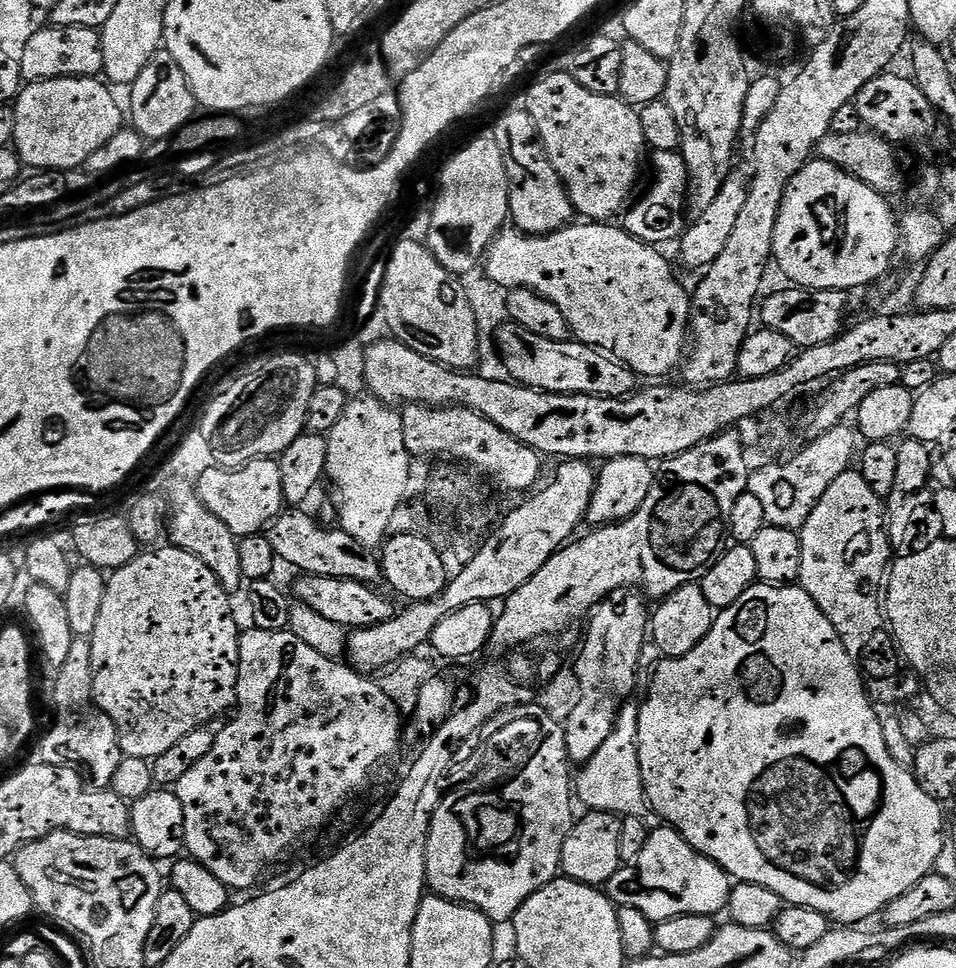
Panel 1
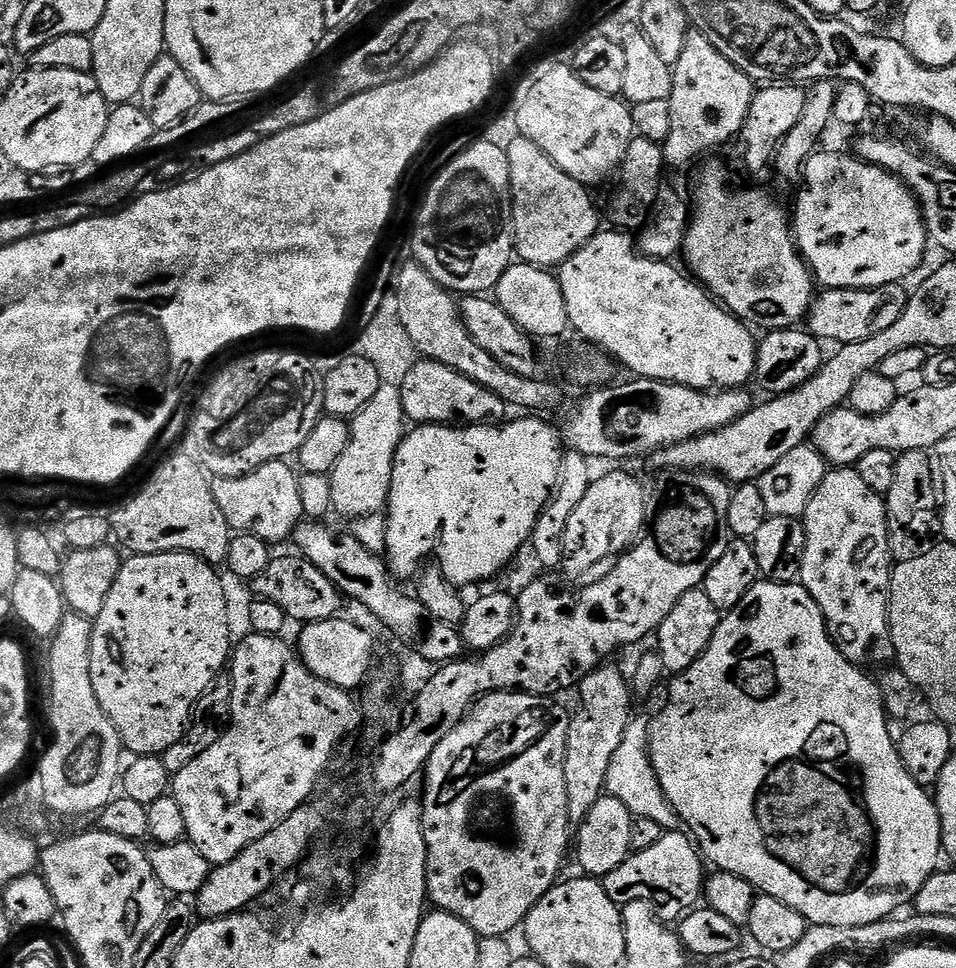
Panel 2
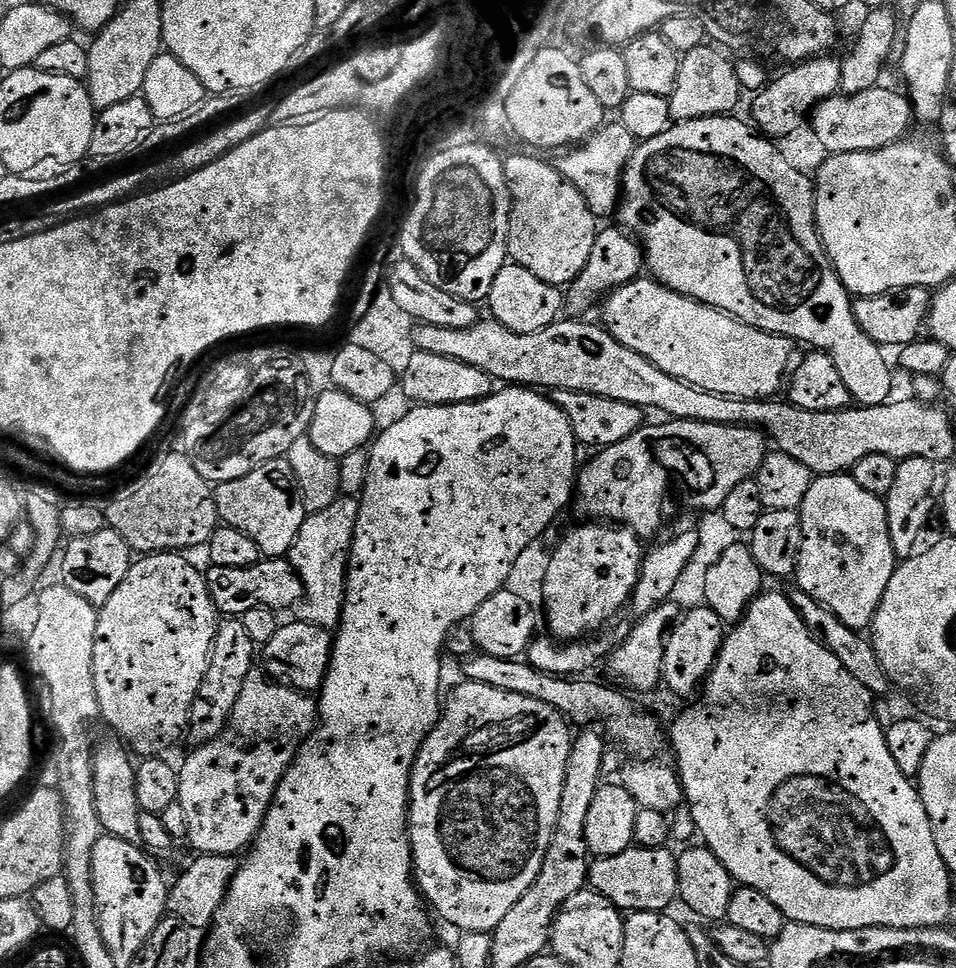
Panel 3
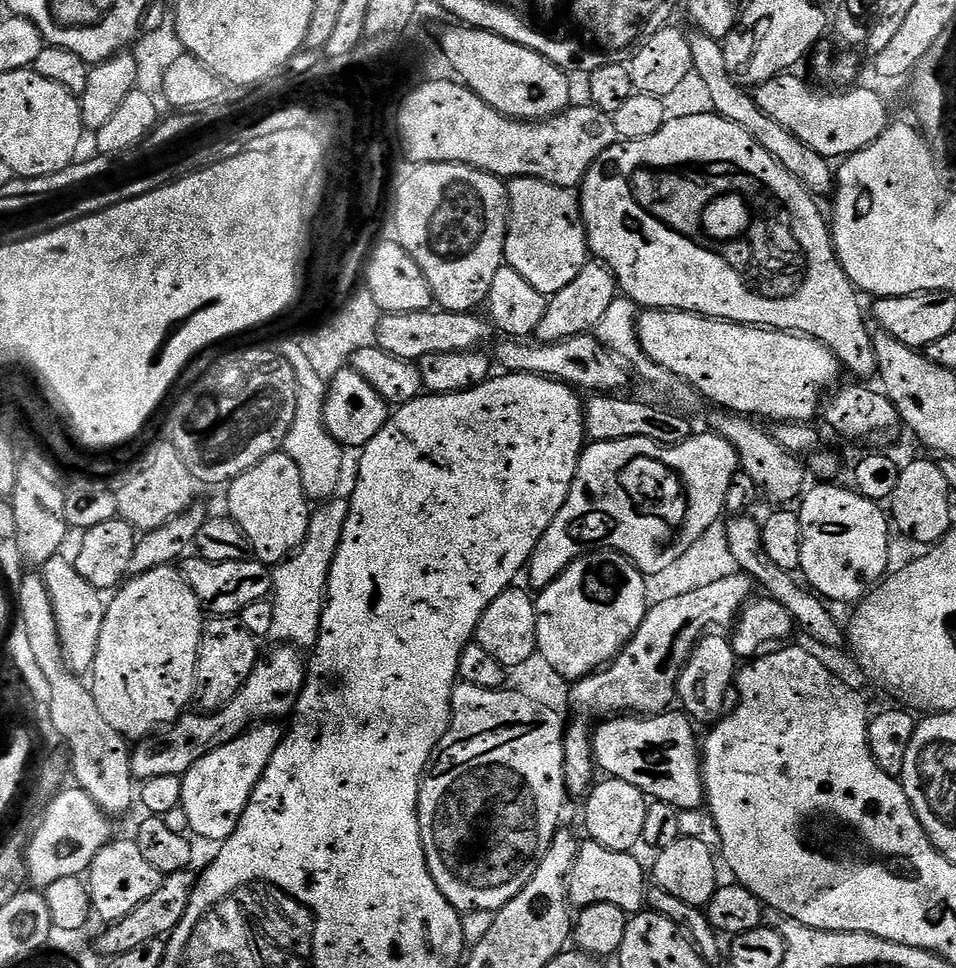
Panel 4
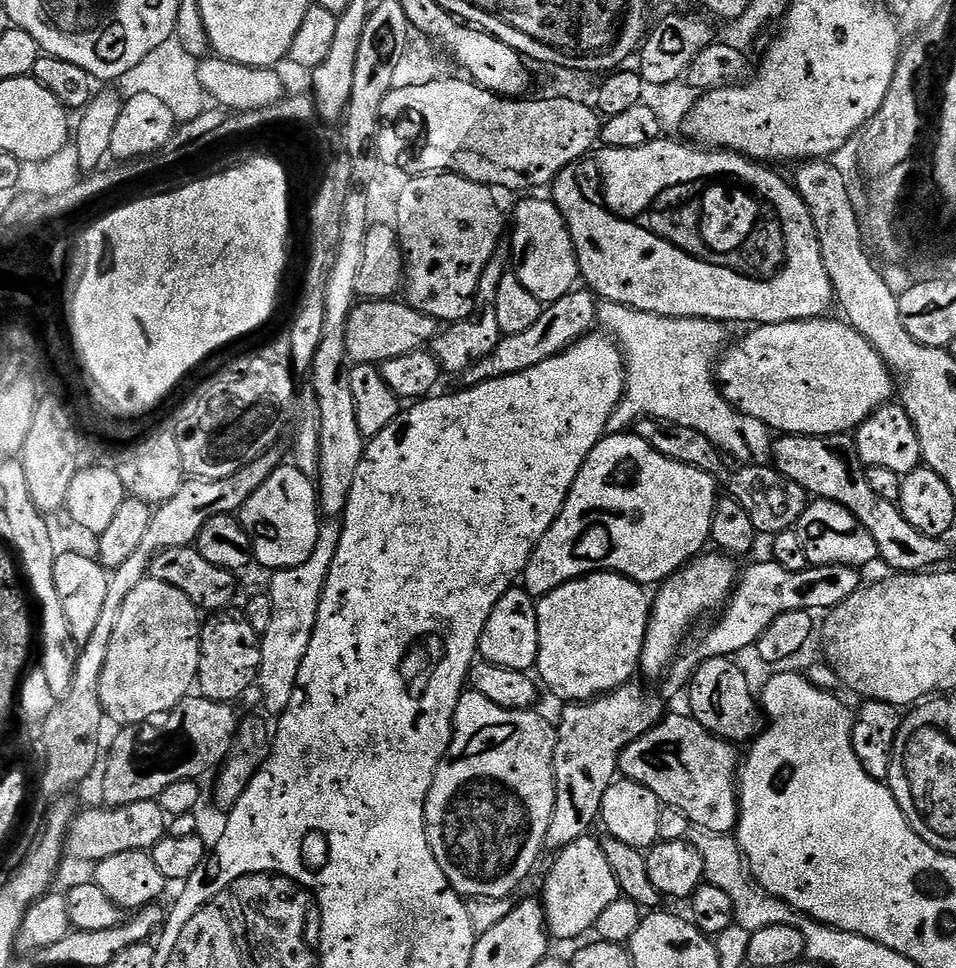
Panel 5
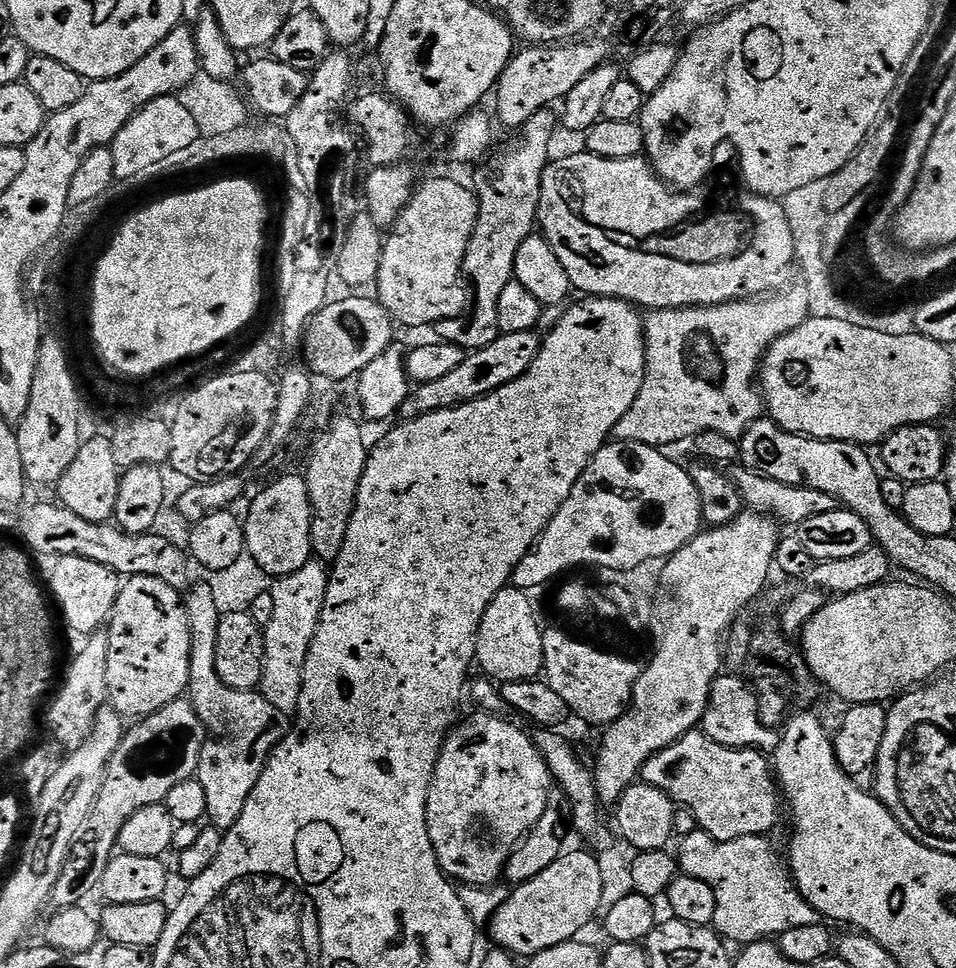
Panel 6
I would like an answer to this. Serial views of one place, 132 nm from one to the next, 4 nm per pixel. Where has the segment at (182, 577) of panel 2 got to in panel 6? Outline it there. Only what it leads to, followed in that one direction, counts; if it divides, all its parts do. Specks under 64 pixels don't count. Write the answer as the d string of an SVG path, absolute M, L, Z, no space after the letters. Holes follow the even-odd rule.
M145 576L127 577L120 585L120 593L116 599L116 605L112 611L112 615L106 625L108 629L108 637L110 638L110 658L106 658L106 686L108 687L108 700L111 707L116 708L120 715L125 718L143 718L145 716L153 716L158 710L162 710L162 706L166 706L170 702L181 699L185 695L188 686L188 675L190 674L190 622L186 618L186 610L181 593L175 592L166 582L162 582L158 578L146 578Z

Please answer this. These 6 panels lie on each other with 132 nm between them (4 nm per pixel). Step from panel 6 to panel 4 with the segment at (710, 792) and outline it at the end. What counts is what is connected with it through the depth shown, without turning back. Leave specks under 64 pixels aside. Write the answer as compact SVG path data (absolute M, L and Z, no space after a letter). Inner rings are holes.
M669 710L659 716L643 718L636 714L620 714L615 718L605 719L601 724L604 725L595 729L592 740L592 752L601 773L604 772L613 780L630 782L630 786L638 786L638 790L642 790L653 801L661 800L681 810L696 808L705 803L702 748L692 729L693 721L683 711Z

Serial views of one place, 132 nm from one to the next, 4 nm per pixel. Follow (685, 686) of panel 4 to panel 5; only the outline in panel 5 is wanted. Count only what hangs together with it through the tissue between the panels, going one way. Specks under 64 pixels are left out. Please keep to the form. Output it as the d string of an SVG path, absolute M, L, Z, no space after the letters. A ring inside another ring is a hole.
M719 656L713 660L703 661L692 675L687 692L688 704L692 707L692 719L697 720L707 732L720 737L721 740L748 742L761 731L762 708L758 703L758 696L751 692L746 675L742 674L742 670L732 658Z

